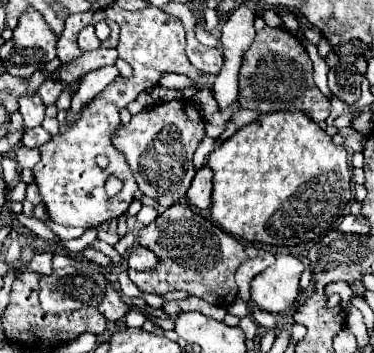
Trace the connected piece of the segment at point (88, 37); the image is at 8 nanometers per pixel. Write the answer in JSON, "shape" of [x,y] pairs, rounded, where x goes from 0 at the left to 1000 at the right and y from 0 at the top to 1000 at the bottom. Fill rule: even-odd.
{"shape":[[[249,71],[227,76],[227,82],[211,93],[211,133],[217,133],[222,144],[254,144],[254,139],[270,133],[270,116],[259,110]]]}

